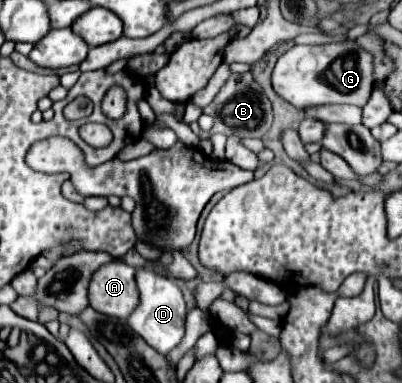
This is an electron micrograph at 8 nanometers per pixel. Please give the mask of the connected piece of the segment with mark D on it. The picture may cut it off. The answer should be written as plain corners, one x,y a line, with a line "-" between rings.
139,269
137,275
135,275
135,279
137,279
141,303
135,309
135,313
131,313
131,317
127,319
127,323
153,349
159,349
159,353
167,355
169,351
173,351
183,341
183,335
185,335
185,315
187,315
187,307
185,307
183,293
181,293
181,289
177,287
177,283
173,279
163,277
163,275
155,273
155,271

